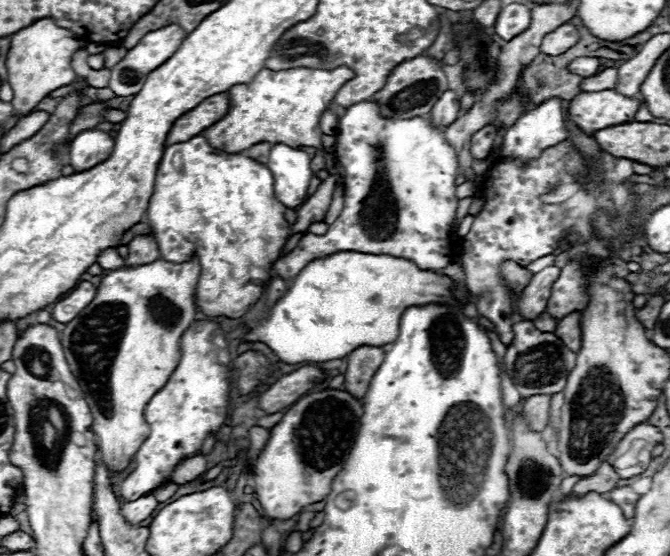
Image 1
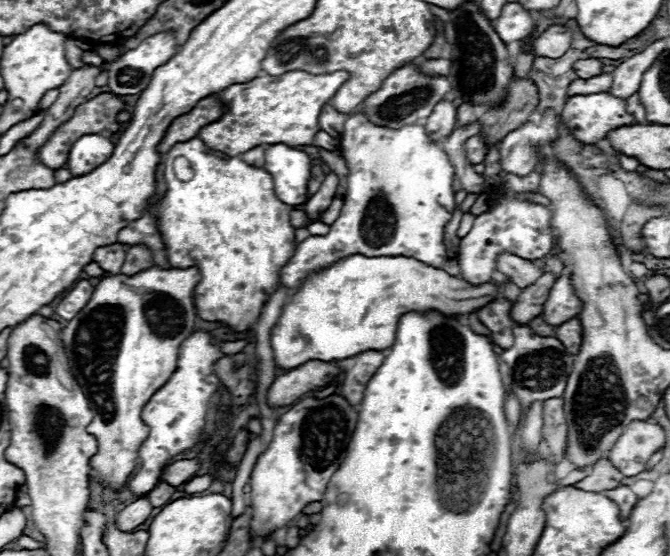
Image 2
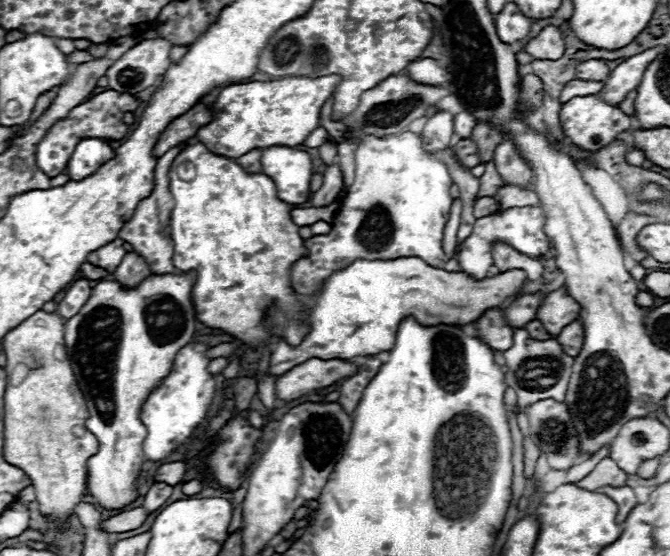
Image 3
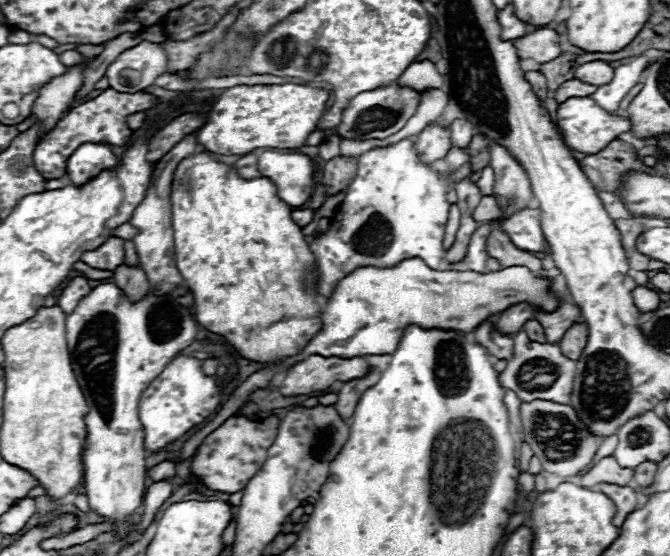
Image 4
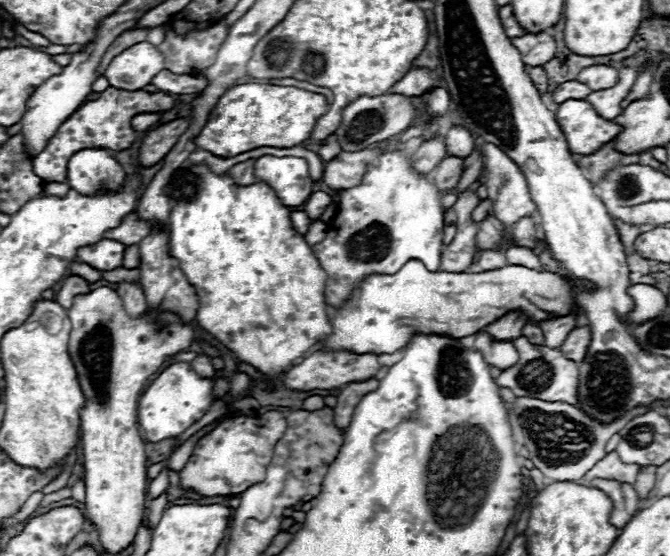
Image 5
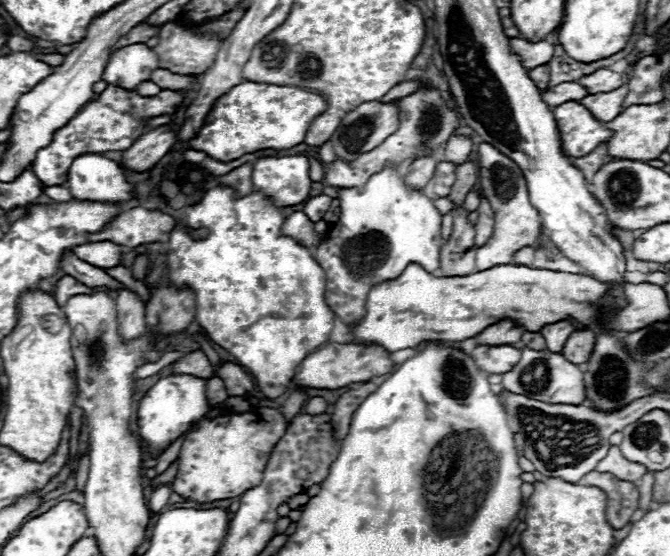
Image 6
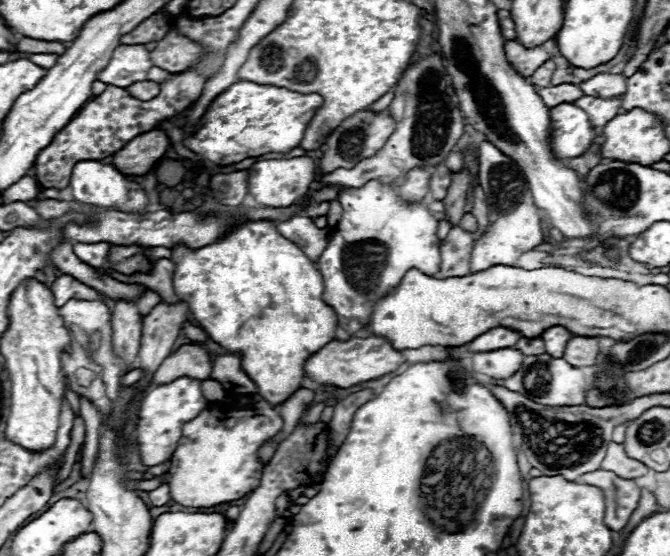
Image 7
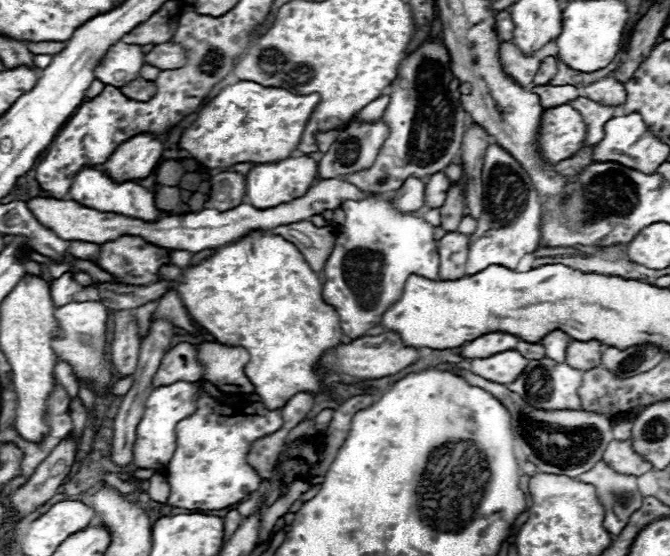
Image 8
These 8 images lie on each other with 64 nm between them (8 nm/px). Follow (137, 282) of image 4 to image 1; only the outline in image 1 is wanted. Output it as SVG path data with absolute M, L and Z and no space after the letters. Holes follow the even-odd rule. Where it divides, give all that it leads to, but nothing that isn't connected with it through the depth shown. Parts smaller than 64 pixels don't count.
M136 236L130 244L128 244L128 258L124 260L124 266L140 266L140 264L148 264L152 260L160 258L160 250L158 244L154 240L154 236Z

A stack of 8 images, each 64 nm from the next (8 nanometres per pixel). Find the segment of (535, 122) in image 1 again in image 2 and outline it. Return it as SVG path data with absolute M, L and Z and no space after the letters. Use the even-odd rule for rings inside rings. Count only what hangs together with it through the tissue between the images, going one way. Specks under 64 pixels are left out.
M552 112L542 116L540 126L522 124L500 142L500 168L508 174L528 176L538 164L538 150L556 138L556 120Z

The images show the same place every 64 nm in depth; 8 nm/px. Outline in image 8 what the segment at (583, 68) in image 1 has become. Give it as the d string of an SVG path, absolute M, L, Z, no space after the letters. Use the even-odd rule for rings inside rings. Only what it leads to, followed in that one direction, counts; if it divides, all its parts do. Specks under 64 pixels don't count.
M606 76L604 80L598 80L586 86L584 90L590 100L596 100L598 104L604 104L604 106L620 106L626 100L624 84L616 82L612 76Z

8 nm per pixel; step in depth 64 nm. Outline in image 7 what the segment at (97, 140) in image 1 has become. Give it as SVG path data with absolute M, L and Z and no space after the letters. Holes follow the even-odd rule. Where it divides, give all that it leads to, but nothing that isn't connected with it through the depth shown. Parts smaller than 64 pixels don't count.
M82 160L74 166L72 176L70 176L70 190L76 202L80 204L90 204L96 208L116 208L120 212L148 212L148 196L144 194L144 190L128 180L126 176L122 176L114 166L104 164L100 160Z

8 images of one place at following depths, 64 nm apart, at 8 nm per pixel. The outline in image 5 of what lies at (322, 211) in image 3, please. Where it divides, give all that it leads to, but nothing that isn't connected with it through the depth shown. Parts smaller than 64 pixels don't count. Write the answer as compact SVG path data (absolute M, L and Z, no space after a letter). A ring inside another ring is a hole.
M302 210L292 212L292 214L290 214L290 220L292 220L292 228L294 228L298 234L302 234L302 236L308 232L308 228L310 228L310 224L312 224L312 220L308 218L308 214L302 212Z

